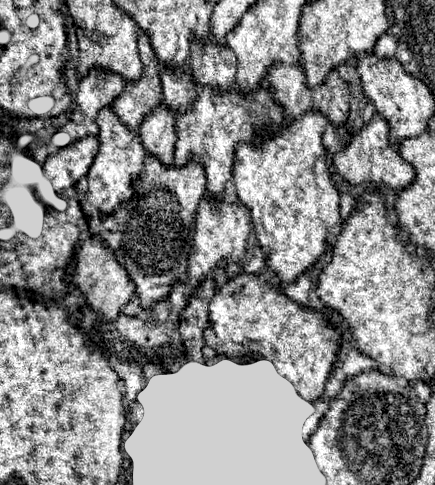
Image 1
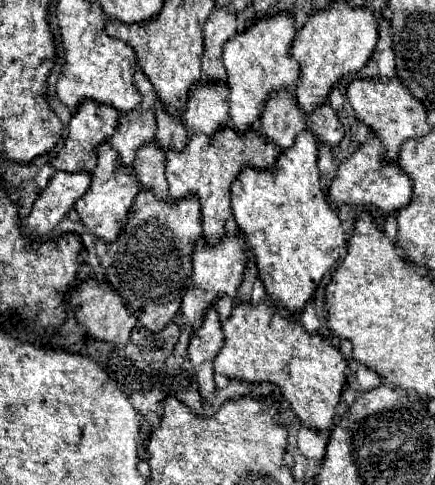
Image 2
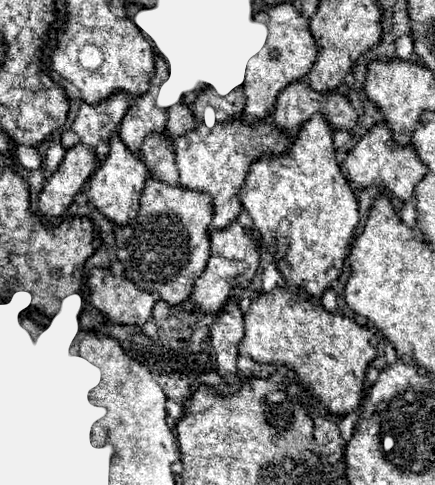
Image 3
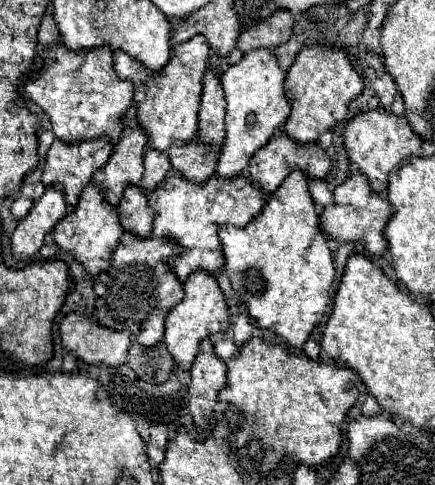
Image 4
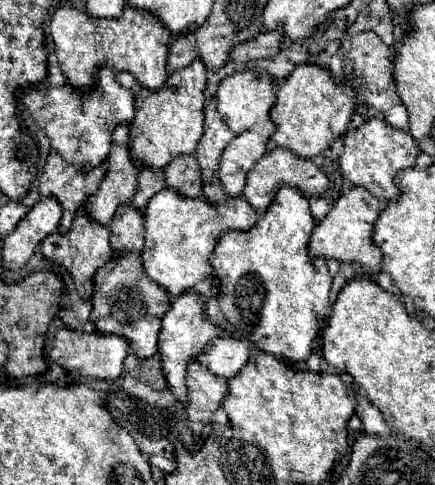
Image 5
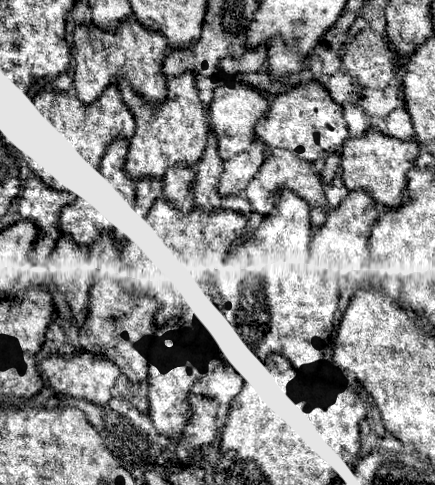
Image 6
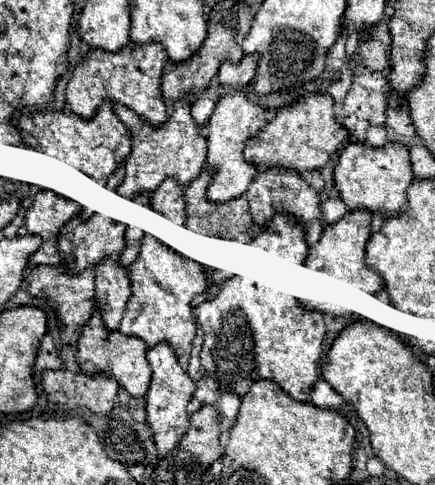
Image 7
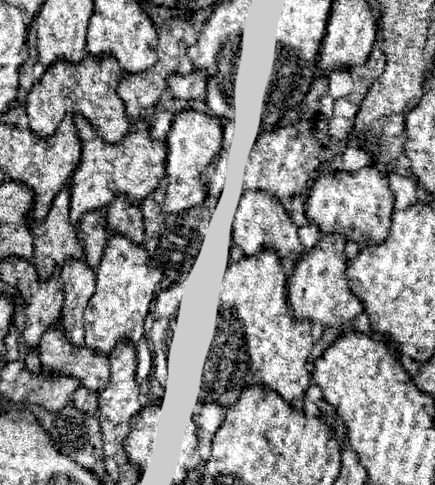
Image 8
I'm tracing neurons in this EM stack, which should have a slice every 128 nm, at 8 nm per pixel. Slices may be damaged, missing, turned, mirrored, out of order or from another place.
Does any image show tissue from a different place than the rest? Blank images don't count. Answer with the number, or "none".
none

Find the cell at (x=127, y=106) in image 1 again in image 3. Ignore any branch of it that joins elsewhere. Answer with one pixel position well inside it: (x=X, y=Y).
(x=148, y=113)

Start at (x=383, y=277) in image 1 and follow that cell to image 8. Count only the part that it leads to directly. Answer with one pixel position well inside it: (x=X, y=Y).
(x=391, y=424)

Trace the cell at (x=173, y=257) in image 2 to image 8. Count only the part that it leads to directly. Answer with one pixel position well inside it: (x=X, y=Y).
(x=57, y=355)

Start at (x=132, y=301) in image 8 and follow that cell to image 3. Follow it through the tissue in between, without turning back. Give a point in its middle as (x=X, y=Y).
(x=214, y=158)

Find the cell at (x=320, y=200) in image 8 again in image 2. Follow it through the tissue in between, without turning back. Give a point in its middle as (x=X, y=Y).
(x=389, y=109)

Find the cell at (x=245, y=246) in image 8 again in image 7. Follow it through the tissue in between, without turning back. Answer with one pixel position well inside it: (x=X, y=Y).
(x=276, y=189)

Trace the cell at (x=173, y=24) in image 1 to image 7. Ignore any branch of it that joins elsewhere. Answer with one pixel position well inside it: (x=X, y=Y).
(x=177, y=150)

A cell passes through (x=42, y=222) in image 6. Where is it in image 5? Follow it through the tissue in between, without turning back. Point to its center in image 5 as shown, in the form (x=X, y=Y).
(x=71, y=186)

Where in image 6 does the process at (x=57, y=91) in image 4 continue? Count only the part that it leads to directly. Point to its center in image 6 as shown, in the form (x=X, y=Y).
(x=82, y=132)

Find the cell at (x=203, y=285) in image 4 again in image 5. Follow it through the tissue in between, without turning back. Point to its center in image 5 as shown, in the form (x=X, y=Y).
(x=186, y=331)

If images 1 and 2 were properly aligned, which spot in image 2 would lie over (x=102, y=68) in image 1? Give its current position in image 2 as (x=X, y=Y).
(x=98, y=84)

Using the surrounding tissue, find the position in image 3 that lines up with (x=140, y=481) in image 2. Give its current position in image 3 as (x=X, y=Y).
(x=164, y=450)

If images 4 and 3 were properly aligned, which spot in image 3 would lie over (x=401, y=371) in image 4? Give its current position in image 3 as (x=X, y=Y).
(x=423, y=335)

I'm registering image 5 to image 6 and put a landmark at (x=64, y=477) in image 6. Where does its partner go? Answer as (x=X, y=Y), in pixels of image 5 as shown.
(x=69, y=467)

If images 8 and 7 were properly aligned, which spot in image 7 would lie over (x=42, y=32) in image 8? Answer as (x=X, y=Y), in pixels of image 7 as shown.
(x=80, y=36)

